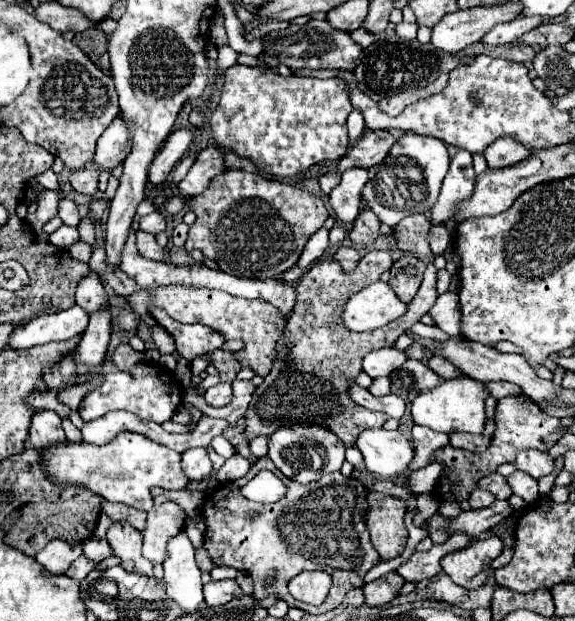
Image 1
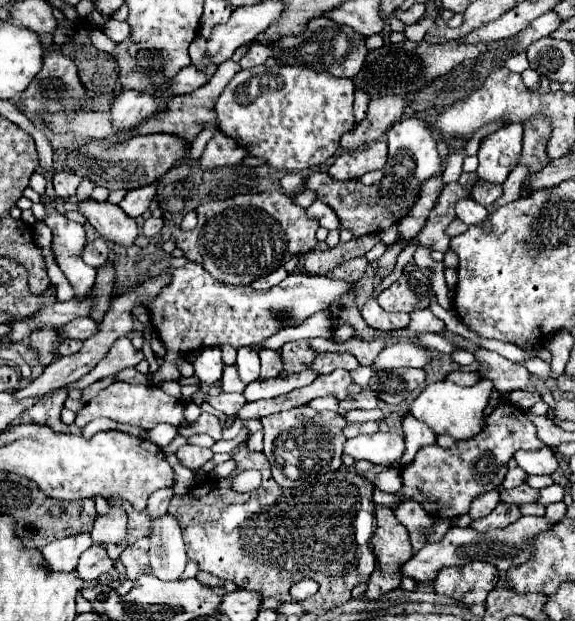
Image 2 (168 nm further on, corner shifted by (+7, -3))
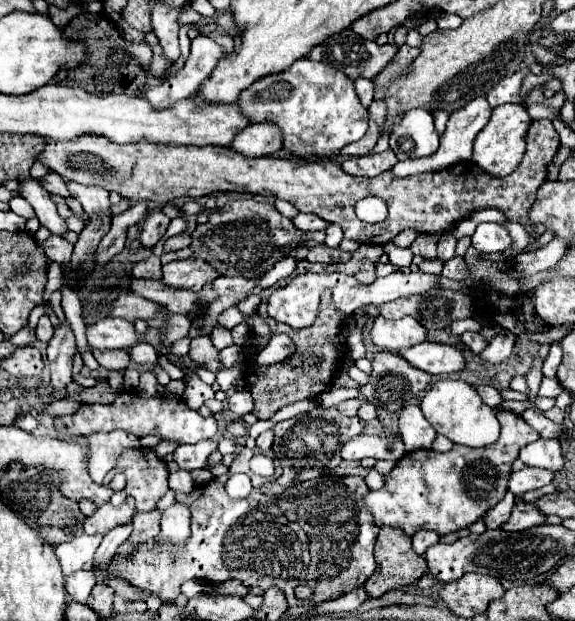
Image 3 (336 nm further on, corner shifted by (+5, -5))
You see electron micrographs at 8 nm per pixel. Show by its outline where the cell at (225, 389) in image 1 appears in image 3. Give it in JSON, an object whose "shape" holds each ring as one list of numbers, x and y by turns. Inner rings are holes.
{"shape":[[242,390,242,392,234,392,228,396,228,408,236,414,236,416,244,416,248,412,252,412,254,408,254,400,252,400,252,394,248,390]]}

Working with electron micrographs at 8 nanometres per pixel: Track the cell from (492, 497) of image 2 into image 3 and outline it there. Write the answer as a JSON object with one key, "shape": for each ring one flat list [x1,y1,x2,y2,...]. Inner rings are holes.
{"shape":[[506,492,506,496,484,514,484,524,486,528,500,528,500,524,504,524,512,512,512,506,516,504,516,496,512,496,510,492]]}

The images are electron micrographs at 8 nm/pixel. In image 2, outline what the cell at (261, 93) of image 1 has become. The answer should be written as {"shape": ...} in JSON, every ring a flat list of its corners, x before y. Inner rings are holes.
{"shape":[[254,66,252,70,238,72,222,96,216,100,216,114,220,130,248,148,252,156,262,158,272,168,300,172,318,166,332,158,340,146,340,138,356,128,354,120,354,82,336,78,332,74,314,72,304,66]]}

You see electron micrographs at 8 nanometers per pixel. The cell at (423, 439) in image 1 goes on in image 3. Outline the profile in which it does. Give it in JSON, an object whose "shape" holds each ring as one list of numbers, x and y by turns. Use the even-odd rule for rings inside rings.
{"shape":[[420,406,402,408,398,424,400,424,400,436,406,446,406,452,414,452,414,450,432,446,436,432,430,426,430,422,426,422]]}

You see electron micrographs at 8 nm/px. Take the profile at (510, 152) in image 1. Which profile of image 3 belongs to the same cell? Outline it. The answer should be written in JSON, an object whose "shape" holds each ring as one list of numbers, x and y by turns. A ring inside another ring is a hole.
{"shape":[[502,104,498,108,494,108,490,122,480,130,480,134,474,140,472,162,478,164,486,174,496,176,496,178,514,172,514,168,520,164,524,150,526,150,524,138,526,138,530,122,532,122,532,118,528,116,528,112,522,104]]}

